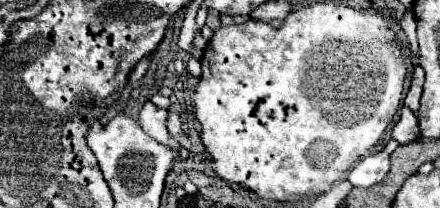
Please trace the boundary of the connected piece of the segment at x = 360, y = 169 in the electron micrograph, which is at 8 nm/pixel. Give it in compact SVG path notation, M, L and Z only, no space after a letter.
M391 140L385 144L385 148L381 152L359 160L359 164L349 172L347 180L359 188L369 188L369 186L379 184L389 172L389 156L395 148L397 146L393 146L393 140Z

